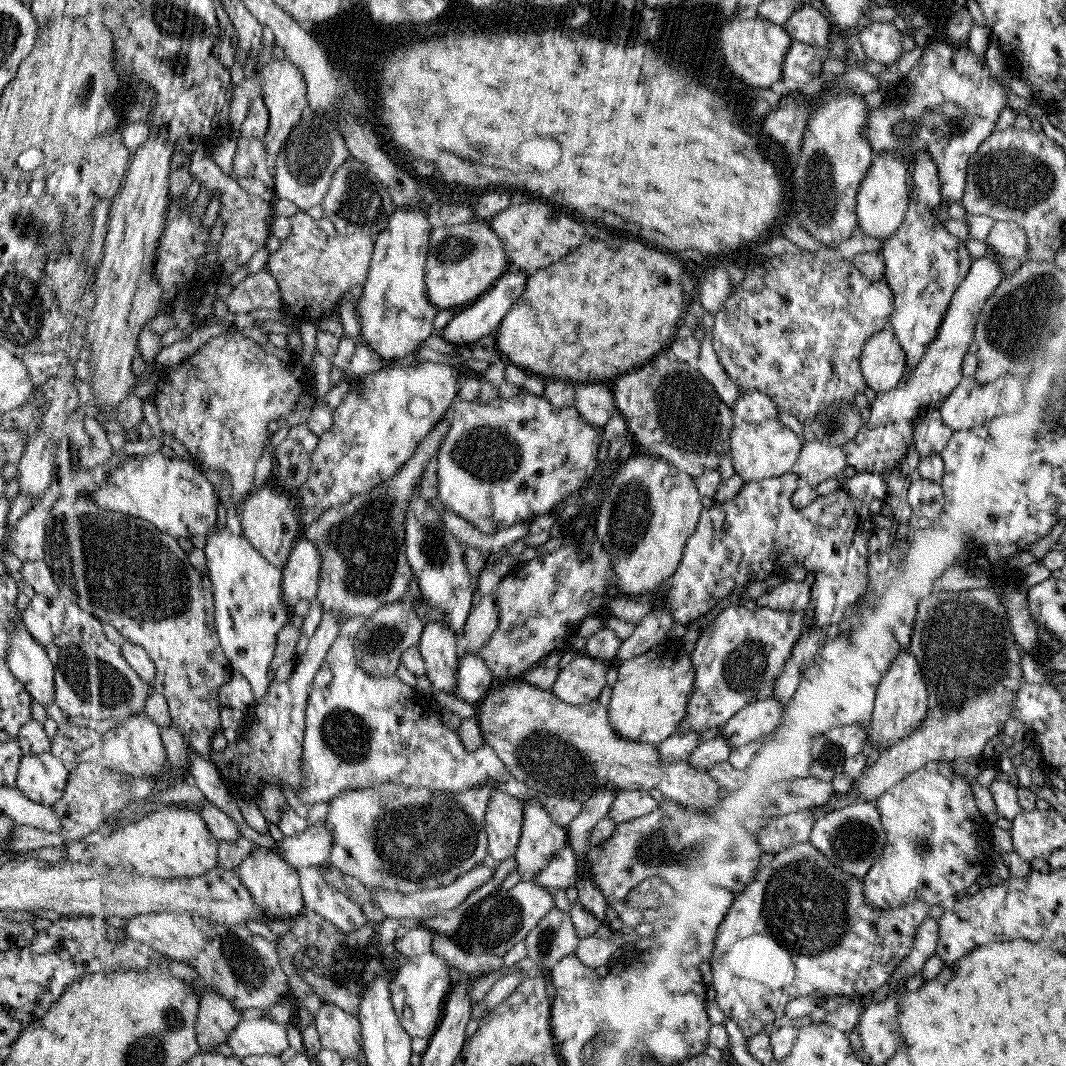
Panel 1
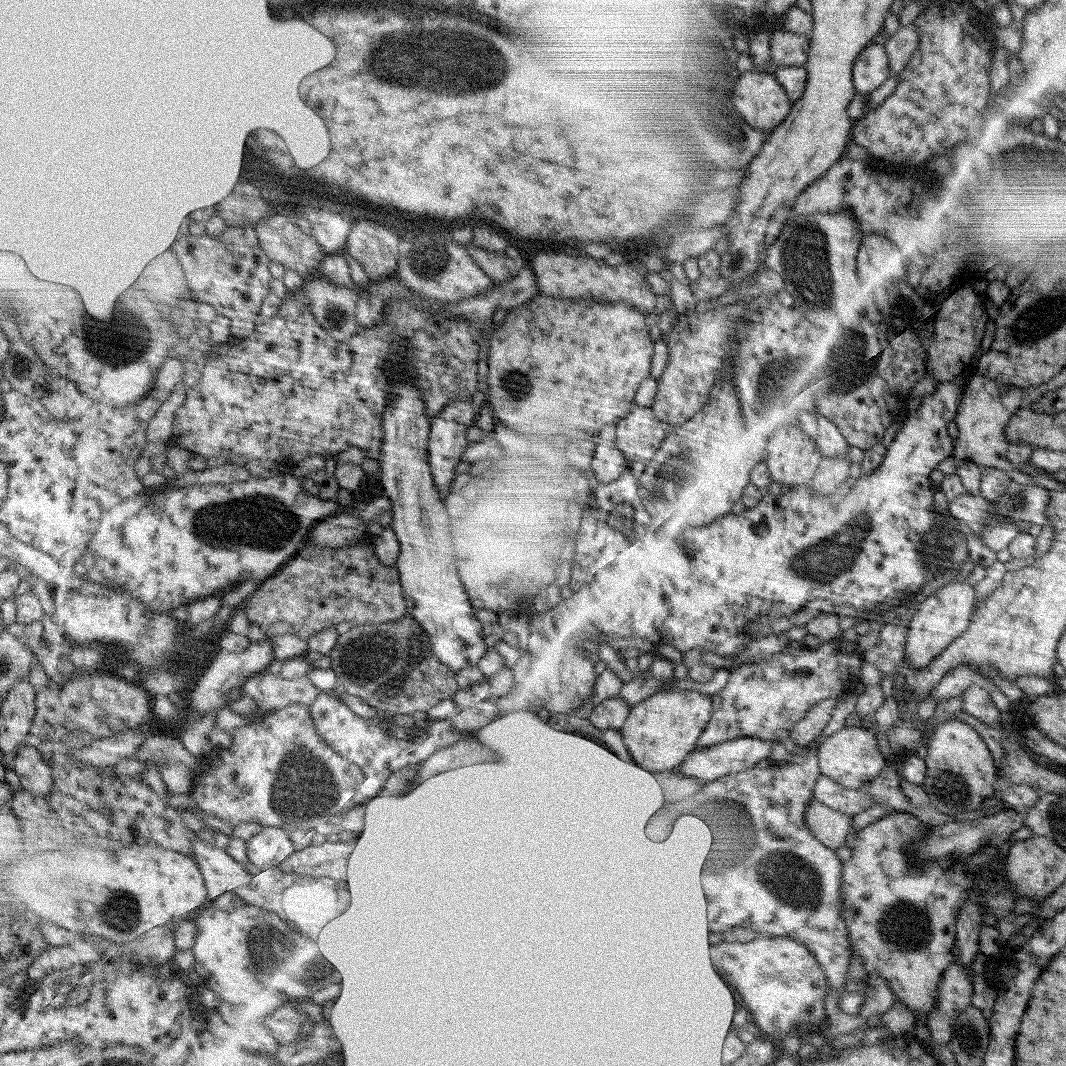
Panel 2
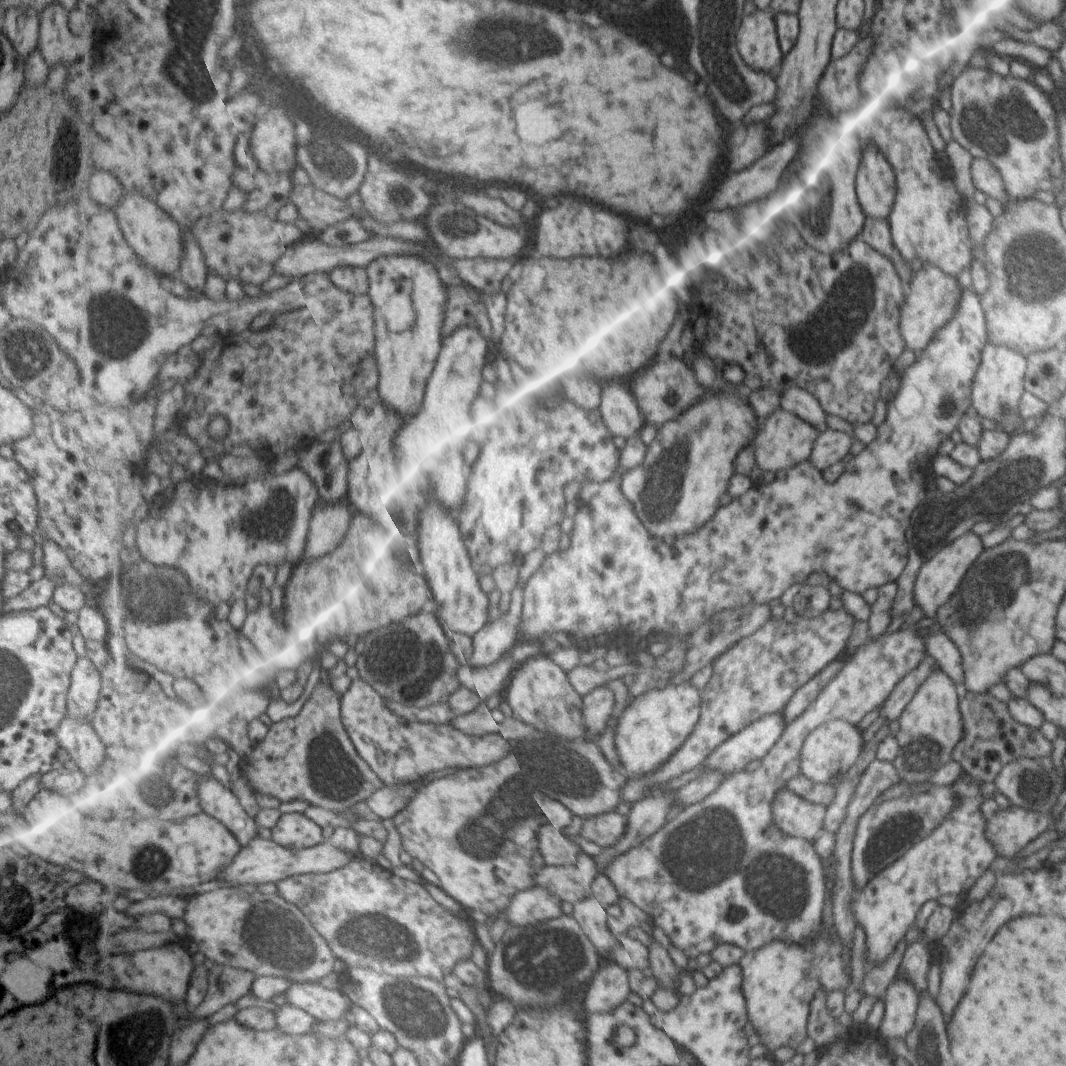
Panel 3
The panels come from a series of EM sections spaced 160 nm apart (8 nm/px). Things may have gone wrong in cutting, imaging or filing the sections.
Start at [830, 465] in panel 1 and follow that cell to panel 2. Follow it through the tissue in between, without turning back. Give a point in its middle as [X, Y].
[831, 473]

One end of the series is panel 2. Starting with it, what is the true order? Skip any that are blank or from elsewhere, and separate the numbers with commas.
2, 3, 1

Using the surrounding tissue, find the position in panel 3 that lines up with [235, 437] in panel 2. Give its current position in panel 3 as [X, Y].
[243, 428]

